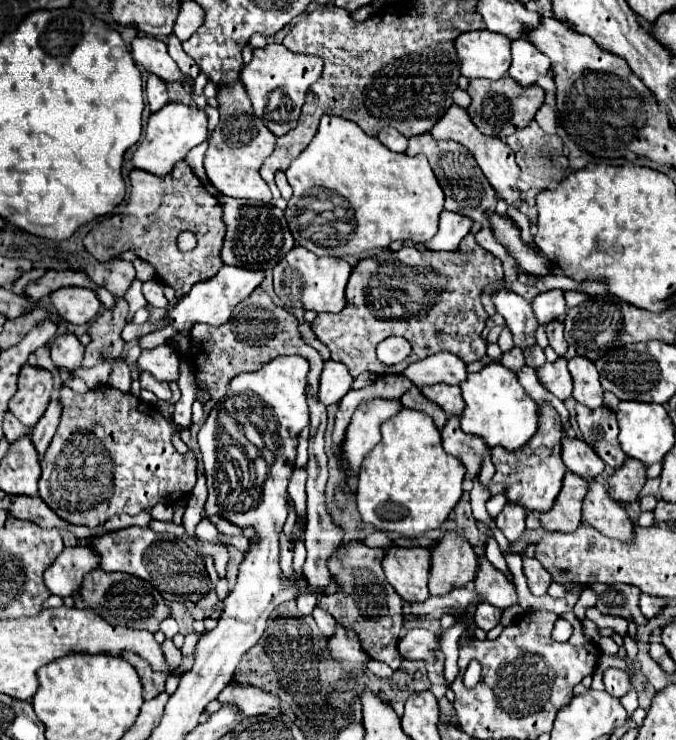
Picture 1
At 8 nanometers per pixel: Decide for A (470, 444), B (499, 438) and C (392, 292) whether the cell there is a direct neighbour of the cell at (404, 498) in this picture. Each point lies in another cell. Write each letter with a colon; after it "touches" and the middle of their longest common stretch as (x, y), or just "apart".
A: touches (453, 455)
B: apart
C: apart

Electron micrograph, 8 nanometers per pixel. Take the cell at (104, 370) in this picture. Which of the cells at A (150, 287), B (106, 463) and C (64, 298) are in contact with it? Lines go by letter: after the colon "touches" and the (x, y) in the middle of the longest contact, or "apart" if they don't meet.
A: apart
B: touches (98, 385)
C: apart

